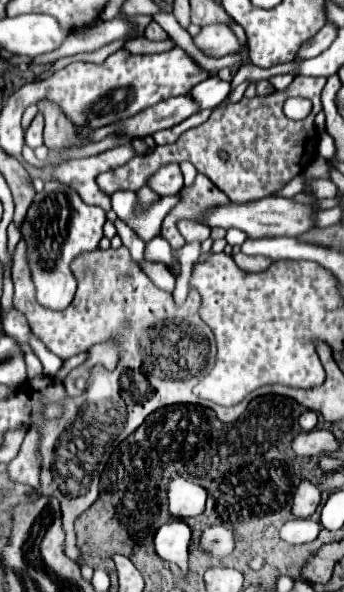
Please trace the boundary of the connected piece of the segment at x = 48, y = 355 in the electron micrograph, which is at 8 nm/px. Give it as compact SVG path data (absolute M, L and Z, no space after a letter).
M30 338L30 346L32 346L32 350L36 352L36 356L40 358L40 362L42 362L42 366L44 366L44 376L48 376L48 378L54 378L60 370L62 370L62 366L64 366L64 362L56 356L56 354L52 354L52 352L48 352L46 350L46 346L38 340L38 338Z

